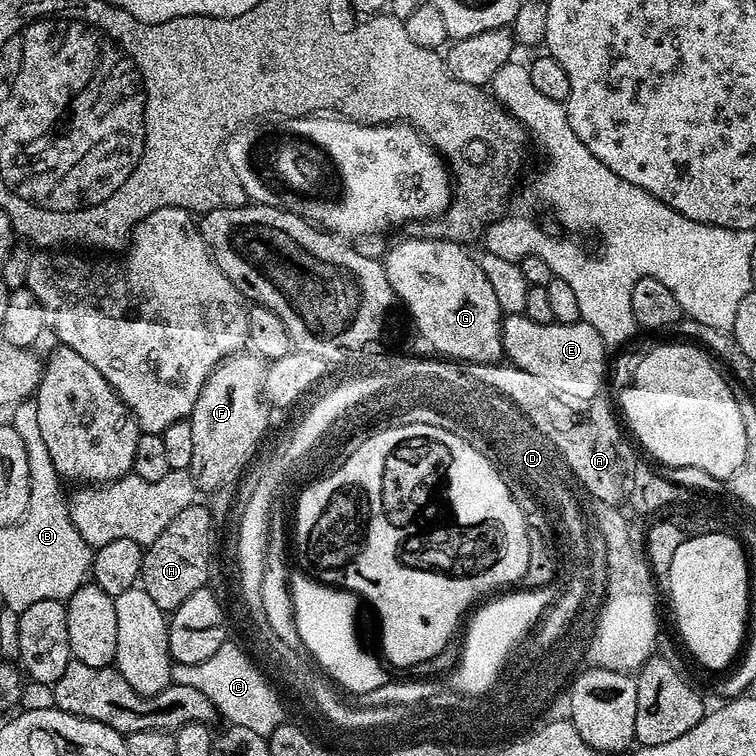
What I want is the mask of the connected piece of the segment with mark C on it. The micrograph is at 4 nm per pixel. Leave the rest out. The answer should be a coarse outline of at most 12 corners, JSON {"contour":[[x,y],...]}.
{"contour":[[238,644],[173,667],[227,723],[267,738],[285,723],[266,674]]}

